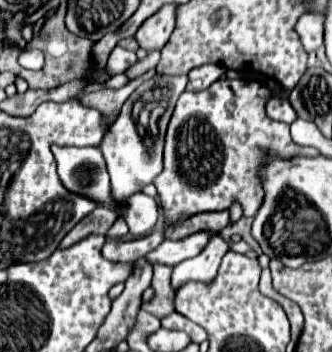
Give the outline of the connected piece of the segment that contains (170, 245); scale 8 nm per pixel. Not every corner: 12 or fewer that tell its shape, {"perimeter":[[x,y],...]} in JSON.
{"perimeter":[[214,232],[164,240],[146,256],[150,264],[176,266],[198,256]]}

